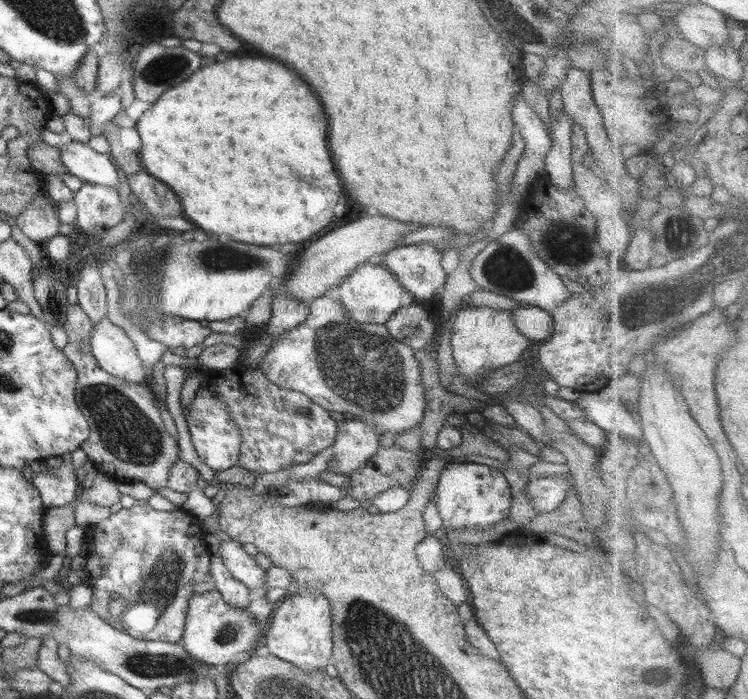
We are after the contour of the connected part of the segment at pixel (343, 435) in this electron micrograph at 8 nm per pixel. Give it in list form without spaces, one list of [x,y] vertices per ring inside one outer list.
[[[347,417],[337,427],[338,433],[331,447],[333,455],[329,460],[329,468],[326,471],[333,471],[332,468],[334,466],[338,470],[335,471],[336,474],[345,475],[362,468],[376,454],[376,451],[380,449],[380,437],[374,432],[378,426],[360,417]]]

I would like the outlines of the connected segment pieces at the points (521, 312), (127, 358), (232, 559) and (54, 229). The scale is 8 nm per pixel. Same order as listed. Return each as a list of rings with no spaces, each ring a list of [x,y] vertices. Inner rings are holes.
[[[518,305],[511,311],[514,326],[530,340],[546,340],[553,331],[551,313],[530,305]]]
[[[107,317],[93,325],[89,345],[98,366],[105,372],[128,383],[148,383],[135,342]]]
[[[222,541],[216,554],[222,558],[230,574],[249,589],[260,588],[265,584],[265,569],[258,566],[254,555],[250,556],[244,551],[241,543]]]
[[[49,197],[34,199],[19,215],[16,215],[16,226],[40,246],[58,233],[61,226],[61,220]]]

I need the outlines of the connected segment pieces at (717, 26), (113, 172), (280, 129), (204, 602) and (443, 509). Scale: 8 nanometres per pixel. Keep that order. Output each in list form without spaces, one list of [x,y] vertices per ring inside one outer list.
[[[701,4],[698,11],[690,7],[679,10],[674,19],[686,39],[708,50],[714,46],[732,46],[728,17],[713,6]]]
[[[71,141],[59,148],[61,159],[70,174],[83,180],[107,187],[120,186],[116,164],[107,154],[96,152],[90,145]]]
[[[236,56],[236,58],[228,58],[224,62],[214,62],[210,66],[204,66],[200,70],[196,70],[188,80],[180,82],[178,86],[168,88],[158,98],[158,102],[152,104],[150,110],[144,111],[134,127],[142,138],[142,146],[138,155],[146,168],[145,172],[158,178],[160,182],[166,182],[178,194],[182,208],[184,208],[184,216],[192,224],[196,224],[198,228],[202,228],[206,232],[228,234],[232,240],[238,240],[238,242],[269,247],[278,244],[279,247],[282,244],[288,244],[288,242],[308,240],[334,220],[334,206],[338,204],[338,198],[342,194],[342,182],[334,170],[332,156],[330,156],[330,150],[326,144],[326,130],[328,130],[326,114],[322,110],[322,104],[310,90],[310,86],[304,80],[300,80],[298,74],[294,74],[288,66],[284,66],[280,62],[266,60],[266,58],[252,58],[252,56]]]
[[[215,589],[189,598],[187,617],[181,645],[193,659],[217,667],[230,668],[242,652],[250,652],[260,642],[261,629],[255,616],[250,617],[248,609],[229,605]]]
[[[476,459],[449,461],[440,472],[435,493],[443,532],[466,527],[482,530],[510,518],[513,496],[507,478],[498,465],[491,462]]]

